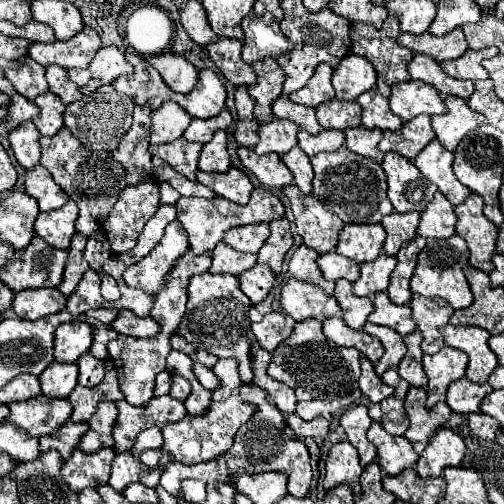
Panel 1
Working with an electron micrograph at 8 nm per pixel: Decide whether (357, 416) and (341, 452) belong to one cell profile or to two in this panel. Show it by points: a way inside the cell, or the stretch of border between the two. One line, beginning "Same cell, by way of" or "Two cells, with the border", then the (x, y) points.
Two cells, with the border (348, 441), (358, 450), (360, 463), (363, 465), (364, 468)

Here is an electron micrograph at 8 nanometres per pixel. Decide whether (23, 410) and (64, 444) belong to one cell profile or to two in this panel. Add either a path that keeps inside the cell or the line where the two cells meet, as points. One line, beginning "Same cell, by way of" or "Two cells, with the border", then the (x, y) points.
Two cells, with the border (38, 438), (43, 437), (44, 435), (50, 435), (50, 433), (56, 431), (56, 429), (58, 429), (60, 425), (63, 425), (66, 421), (70, 420)

